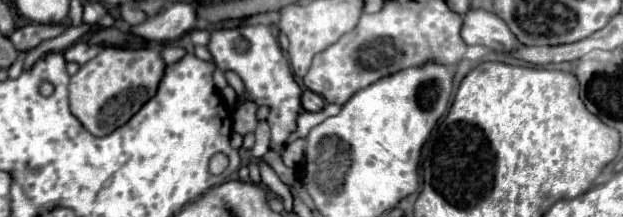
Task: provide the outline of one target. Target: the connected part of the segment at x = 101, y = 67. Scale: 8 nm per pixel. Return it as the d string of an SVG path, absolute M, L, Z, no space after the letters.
M103 47L91 61L79 67L71 77L69 103L73 115L83 127L97 135L109 135L117 127L125 125L155 93L165 73L165 61L155 49L119 49Z

